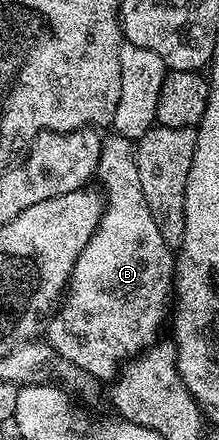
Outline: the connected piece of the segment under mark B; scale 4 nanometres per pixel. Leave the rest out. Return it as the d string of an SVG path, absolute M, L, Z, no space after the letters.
M110 133L103 138L96 176L97 182L102 182L102 216L90 240L76 257L60 306L49 316L44 327L44 339L53 354L59 360L76 365L95 380L113 380L123 364L159 342L158 330L165 319L167 322L168 308L172 303L176 255L164 237L160 237L148 201L144 201L144 189L140 189L140 173L134 160L135 150L135 144L123 135Z

